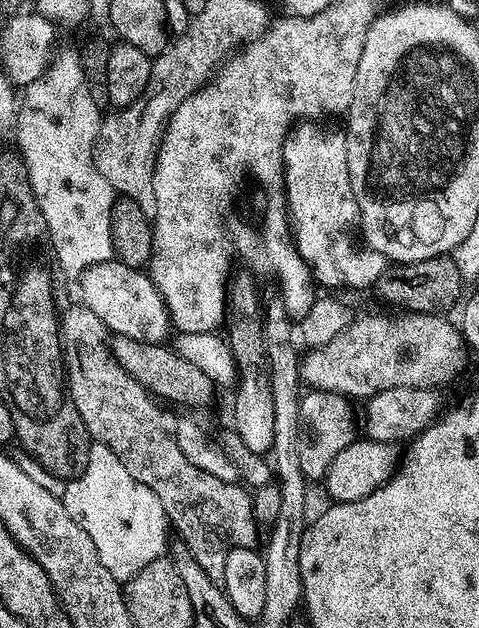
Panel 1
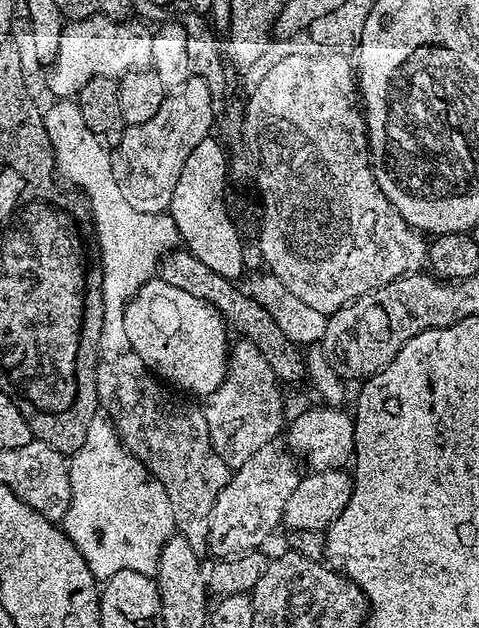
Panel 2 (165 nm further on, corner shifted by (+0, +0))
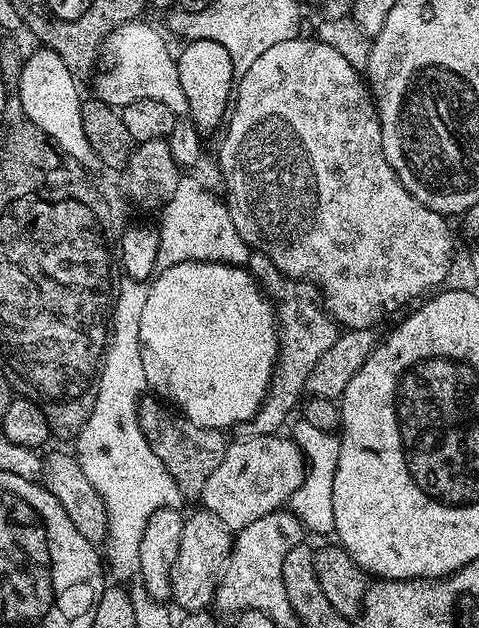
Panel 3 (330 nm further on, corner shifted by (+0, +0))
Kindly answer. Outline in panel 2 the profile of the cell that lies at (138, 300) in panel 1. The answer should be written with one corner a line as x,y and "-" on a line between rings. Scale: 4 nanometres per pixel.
153,278
142,285
124,307
124,326
128,348
142,358
142,362
161,381
169,385
172,383
184,392
193,392
199,398
207,398
211,392
218,390
224,370
228,367
229,333
220,315
209,304
186,294
186,290
178,290
178,286
170,286
165,280

